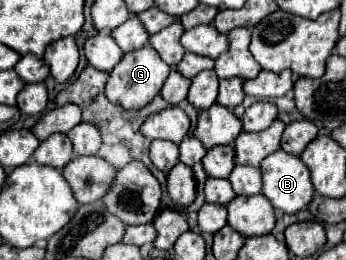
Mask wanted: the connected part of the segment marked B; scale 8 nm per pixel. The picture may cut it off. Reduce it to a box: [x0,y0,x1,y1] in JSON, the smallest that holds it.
[261,151,313,213]

